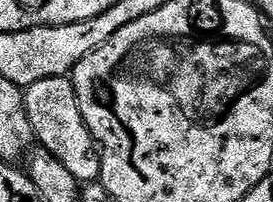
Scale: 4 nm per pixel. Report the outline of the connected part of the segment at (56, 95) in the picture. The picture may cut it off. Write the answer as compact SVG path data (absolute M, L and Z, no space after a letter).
M70 77L37 80L37 84L26 87L23 99L29 116L29 124L35 133L35 142L44 146L66 170L81 184L100 181L101 160L95 137L89 132L77 104L77 92Z

